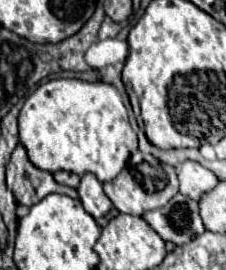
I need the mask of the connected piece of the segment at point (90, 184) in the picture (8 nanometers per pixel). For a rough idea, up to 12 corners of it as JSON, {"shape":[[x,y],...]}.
{"shape":[[93,173],[81,177],[79,199],[89,215],[105,217],[113,203]]}

